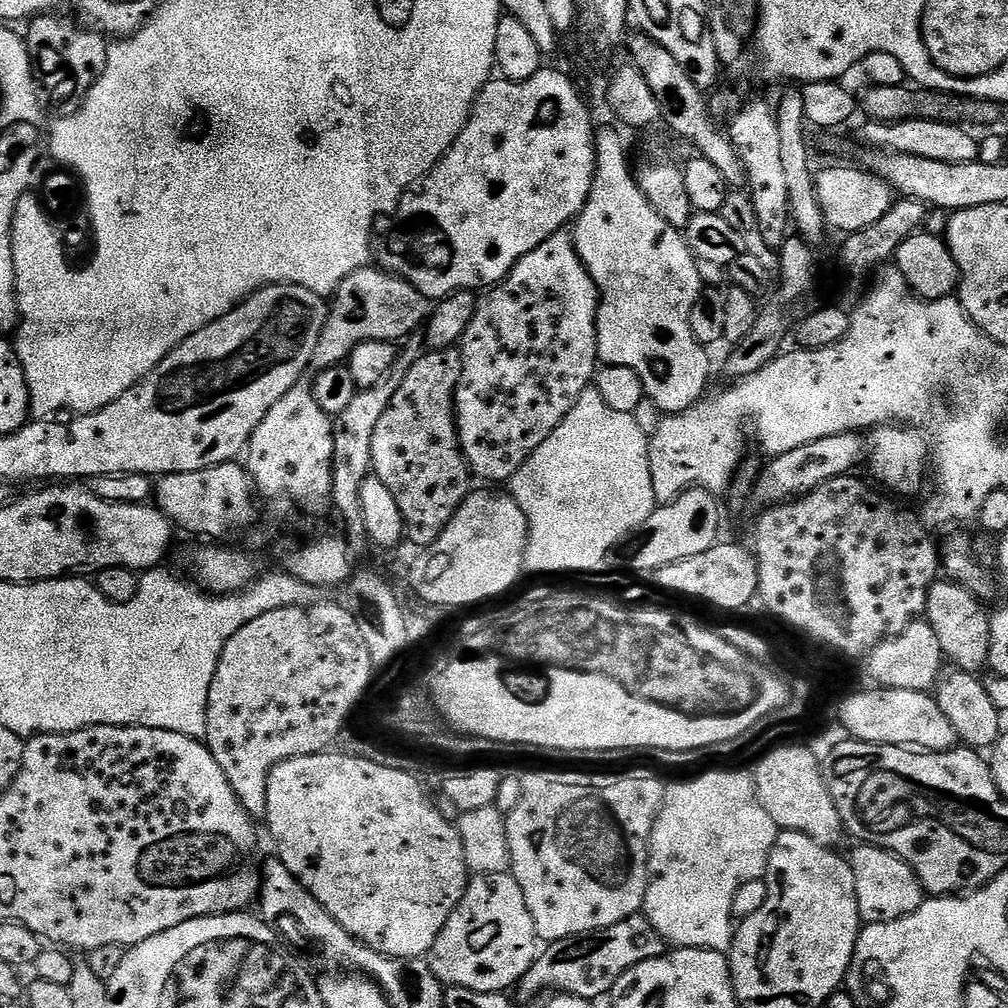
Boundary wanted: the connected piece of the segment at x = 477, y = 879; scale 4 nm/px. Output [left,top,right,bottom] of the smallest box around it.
[430,872,538,993]

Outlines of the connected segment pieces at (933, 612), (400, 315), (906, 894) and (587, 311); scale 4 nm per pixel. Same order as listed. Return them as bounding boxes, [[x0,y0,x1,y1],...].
[[923,578,990,674],[311,266,430,370],[850,844,926,924],[456,230,600,486]]

